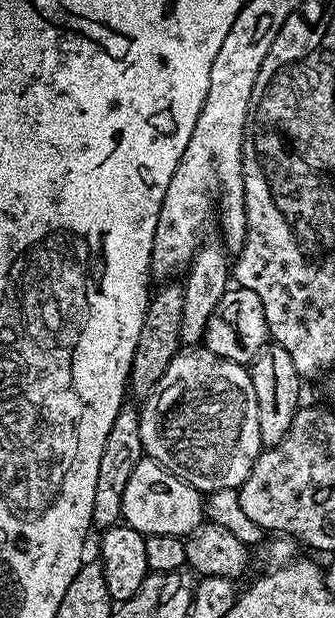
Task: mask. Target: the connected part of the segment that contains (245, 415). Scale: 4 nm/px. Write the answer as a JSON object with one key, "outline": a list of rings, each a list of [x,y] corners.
{"outline":[[[185,347],[171,359],[161,385],[164,388],[156,395],[146,396],[145,406],[142,404],[139,409],[139,431],[144,456],[156,461],[180,481],[201,490],[202,494],[210,495],[223,488],[240,490],[263,451],[259,439],[259,407],[255,403],[252,372],[246,366],[215,355],[210,349]]]}

